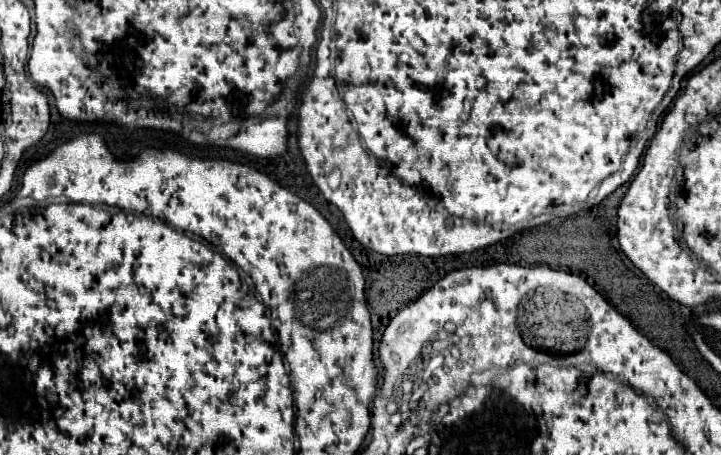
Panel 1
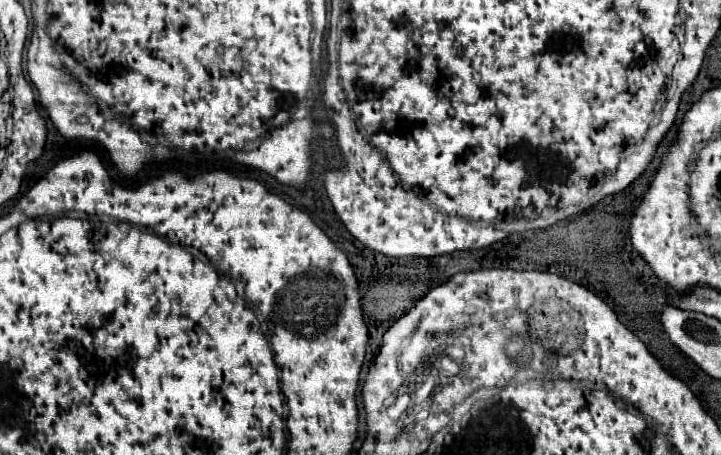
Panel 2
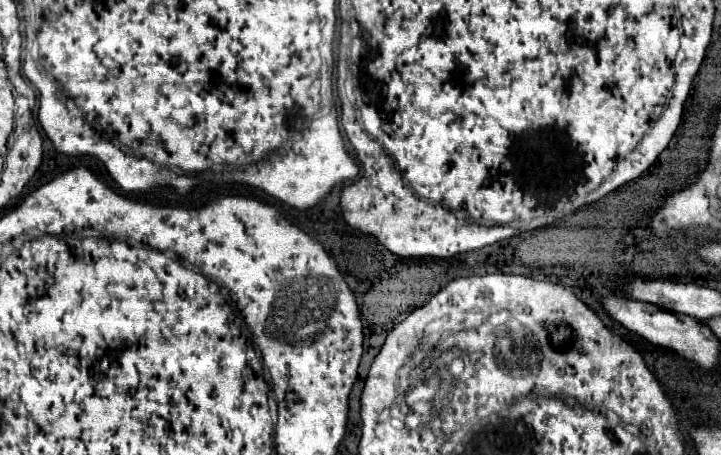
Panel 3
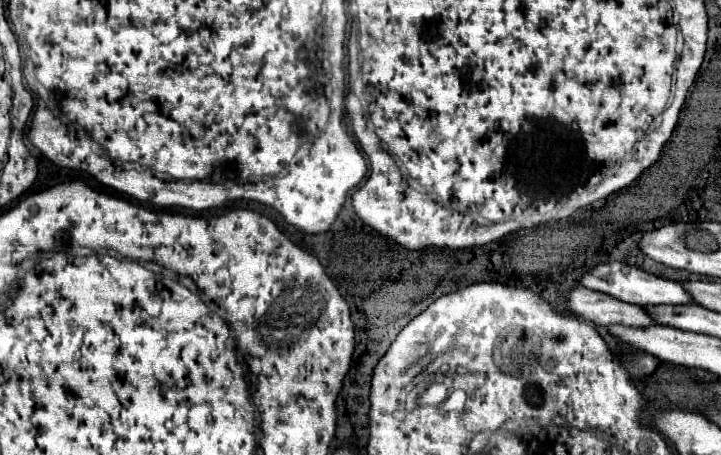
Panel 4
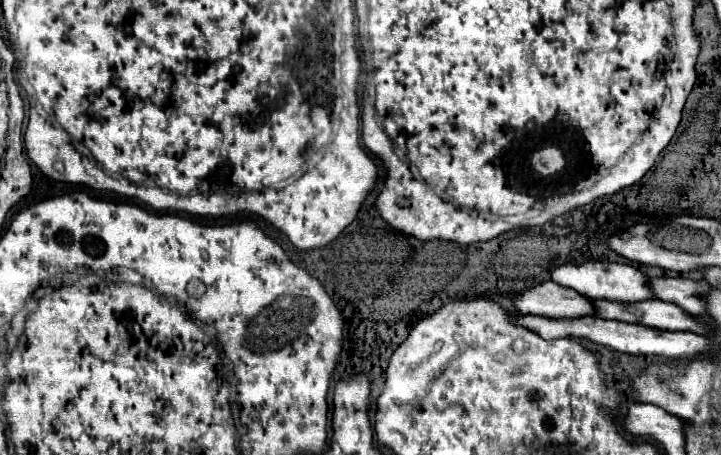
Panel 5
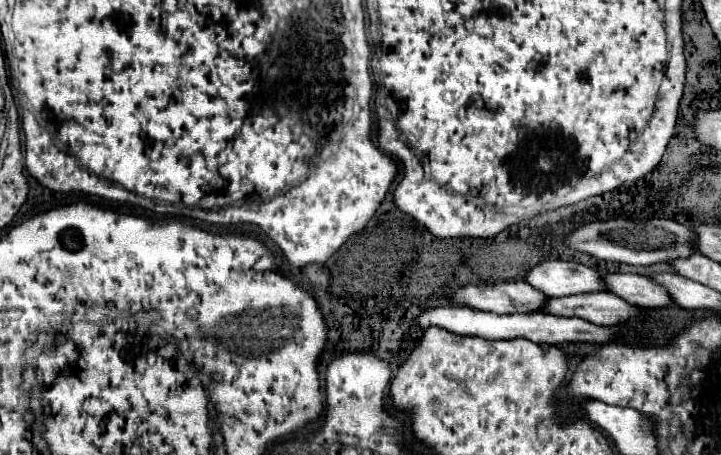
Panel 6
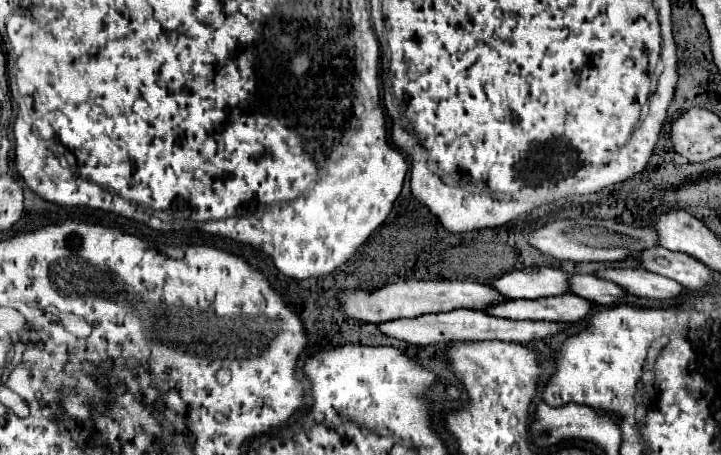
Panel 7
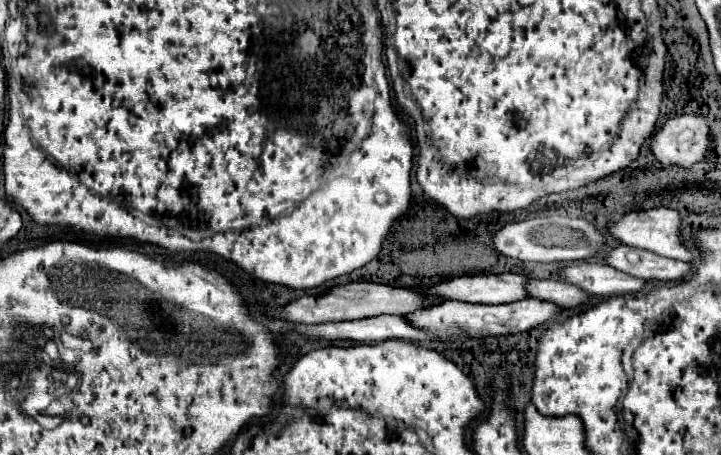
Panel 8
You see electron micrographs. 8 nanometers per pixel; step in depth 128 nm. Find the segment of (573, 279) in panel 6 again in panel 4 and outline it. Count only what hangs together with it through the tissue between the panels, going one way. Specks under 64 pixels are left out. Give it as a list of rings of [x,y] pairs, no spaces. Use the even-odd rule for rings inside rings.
[[[604,262],[594,266],[592,270],[584,272],[578,278],[578,284],[588,288],[588,290],[596,290],[596,292],[604,292],[620,302],[628,302],[628,304],[638,304],[638,306],[646,306],[646,304],[692,304],[692,298],[686,294],[686,290],[682,290],[682,286],[678,282],[648,274],[636,266],[630,266],[626,262]]]

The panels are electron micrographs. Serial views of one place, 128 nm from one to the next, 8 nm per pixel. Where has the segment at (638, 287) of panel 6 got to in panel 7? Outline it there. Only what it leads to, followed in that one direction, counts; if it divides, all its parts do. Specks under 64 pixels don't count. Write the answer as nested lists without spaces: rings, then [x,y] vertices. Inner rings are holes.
[[[592,274],[570,276],[568,290],[570,290],[570,294],[584,298],[584,300],[598,304],[598,306],[616,304],[618,300],[622,300],[626,296],[624,290],[620,290],[616,286],[608,286],[608,282],[600,282],[600,278],[592,278]]]

